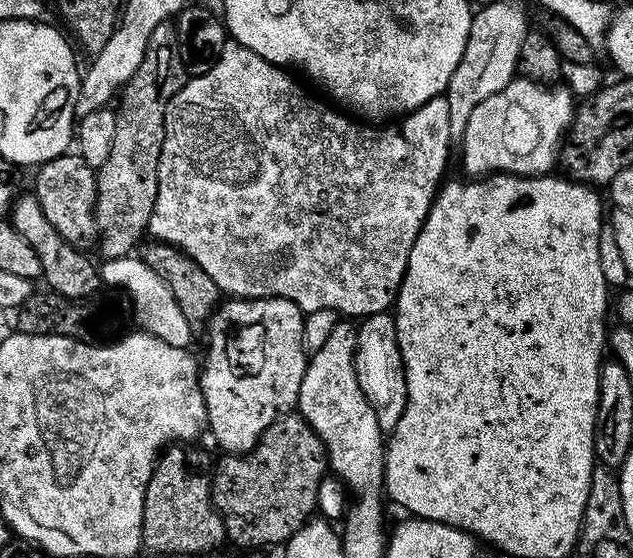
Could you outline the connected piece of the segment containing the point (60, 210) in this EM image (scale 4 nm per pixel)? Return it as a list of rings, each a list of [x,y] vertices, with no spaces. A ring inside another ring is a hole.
[[[77,152],[61,153],[56,159],[37,166],[32,192],[40,203],[40,211],[69,245],[74,245],[83,251],[89,250],[95,244],[98,235],[98,224],[94,218],[96,195],[98,194],[98,178],[96,171]]]

